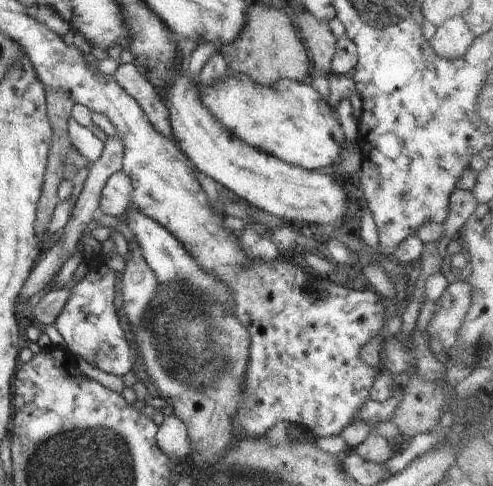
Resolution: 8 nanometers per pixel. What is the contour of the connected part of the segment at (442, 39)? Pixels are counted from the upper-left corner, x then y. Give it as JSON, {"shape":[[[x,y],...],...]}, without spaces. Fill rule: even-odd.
{"shape":[[[455,16],[437,27],[429,43],[437,55],[445,60],[452,60],[463,57],[475,38],[465,20],[461,16]]]}

